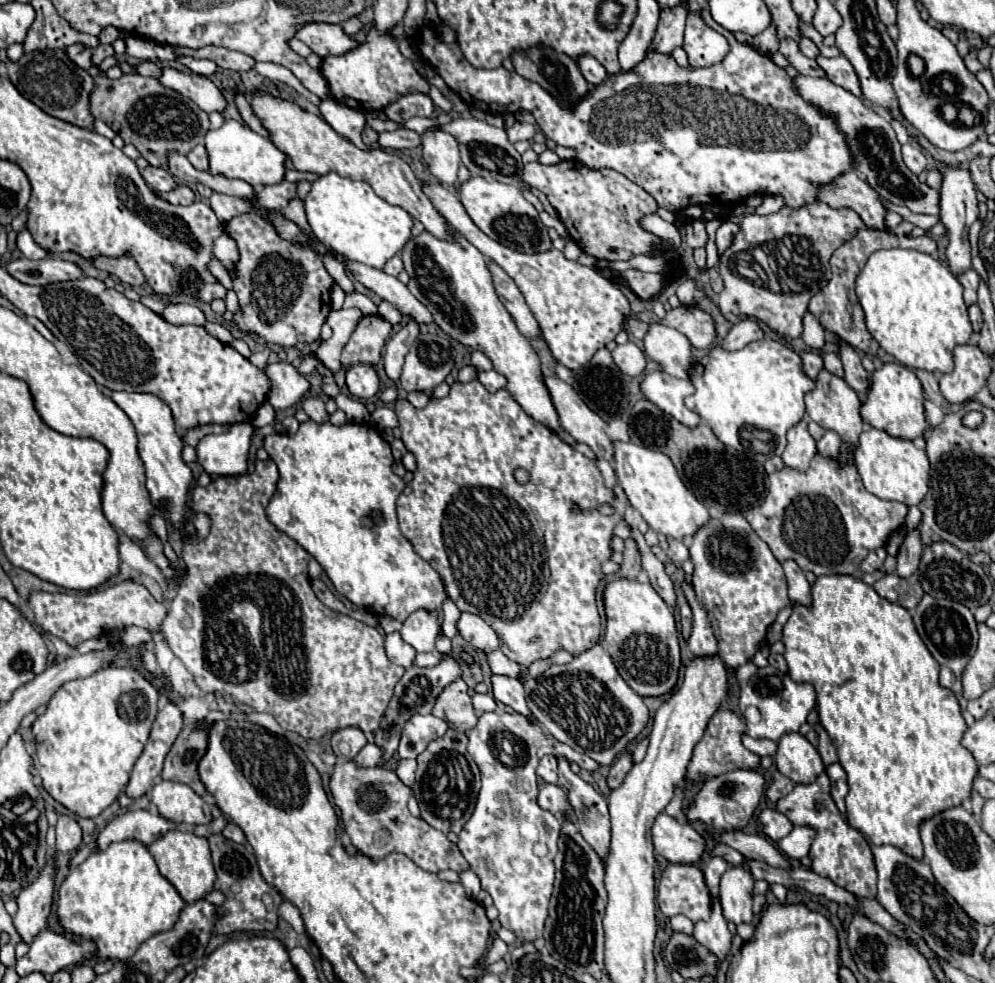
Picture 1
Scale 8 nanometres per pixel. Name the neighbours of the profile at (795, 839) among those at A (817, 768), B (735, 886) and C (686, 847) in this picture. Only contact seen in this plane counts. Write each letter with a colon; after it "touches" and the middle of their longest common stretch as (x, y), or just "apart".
A: apart
B: apart
C: apart

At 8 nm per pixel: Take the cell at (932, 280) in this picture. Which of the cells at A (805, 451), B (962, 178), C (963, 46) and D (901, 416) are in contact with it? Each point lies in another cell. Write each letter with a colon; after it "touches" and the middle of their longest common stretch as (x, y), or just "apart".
A: apart
B: touches (952, 272)
C: apart
D: touches (905, 365)

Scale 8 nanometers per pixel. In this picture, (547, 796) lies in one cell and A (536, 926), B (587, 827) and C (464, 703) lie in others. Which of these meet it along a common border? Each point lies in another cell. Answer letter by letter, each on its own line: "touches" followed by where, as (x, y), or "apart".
A: touches (544, 808)
B: touches (567, 796)
C: apart

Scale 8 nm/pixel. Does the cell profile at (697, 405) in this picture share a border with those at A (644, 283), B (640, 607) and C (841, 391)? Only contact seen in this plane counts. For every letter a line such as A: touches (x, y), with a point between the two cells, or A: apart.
A: apart
B: apart
C: touches (804, 400)

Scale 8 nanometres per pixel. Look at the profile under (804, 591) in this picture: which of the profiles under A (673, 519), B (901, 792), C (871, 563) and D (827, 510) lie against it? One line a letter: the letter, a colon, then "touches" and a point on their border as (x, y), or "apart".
A: apart
B: touches (806, 605)
C: apart
D: touches (796, 563)

